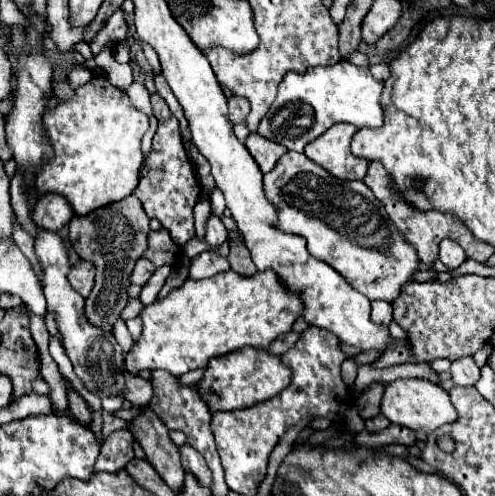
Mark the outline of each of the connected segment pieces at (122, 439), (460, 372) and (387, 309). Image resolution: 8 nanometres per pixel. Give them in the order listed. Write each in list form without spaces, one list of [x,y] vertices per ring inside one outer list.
[[[113,431],[101,445],[101,455],[95,463],[95,471],[117,473],[133,459],[133,435],[123,431]]]
[[[461,357],[461,359],[453,361],[453,365],[451,365],[451,377],[453,377],[455,385],[471,387],[479,379],[479,367],[475,365],[473,357]]]
[[[373,301],[373,311],[371,311],[371,319],[375,323],[383,323],[383,325],[389,325],[391,319],[393,319],[393,307],[385,301]]]

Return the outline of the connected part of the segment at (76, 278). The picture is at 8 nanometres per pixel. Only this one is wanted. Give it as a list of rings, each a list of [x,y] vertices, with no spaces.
[[[81,261],[73,267],[73,271],[69,273],[69,281],[73,285],[73,289],[77,289],[83,297],[87,297],[95,285],[95,267],[89,261]]]

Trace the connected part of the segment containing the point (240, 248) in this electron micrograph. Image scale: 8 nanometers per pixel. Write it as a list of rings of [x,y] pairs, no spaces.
[[[229,233],[229,239],[235,239],[233,245],[231,245],[231,253],[229,253],[229,265],[235,273],[243,275],[243,277],[251,277],[257,273],[257,267],[255,263],[251,261],[251,255],[249,255],[249,249],[243,245],[243,241],[239,241],[241,237]]]

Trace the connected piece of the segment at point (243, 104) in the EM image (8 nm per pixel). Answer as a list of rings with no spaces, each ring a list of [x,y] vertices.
[[[233,95],[227,99],[227,105],[229,105],[229,119],[233,125],[239,125],[239,123],[247,123],[247,115],[251,111],[251,105],[247,99],[239,97],[239,95]]]

